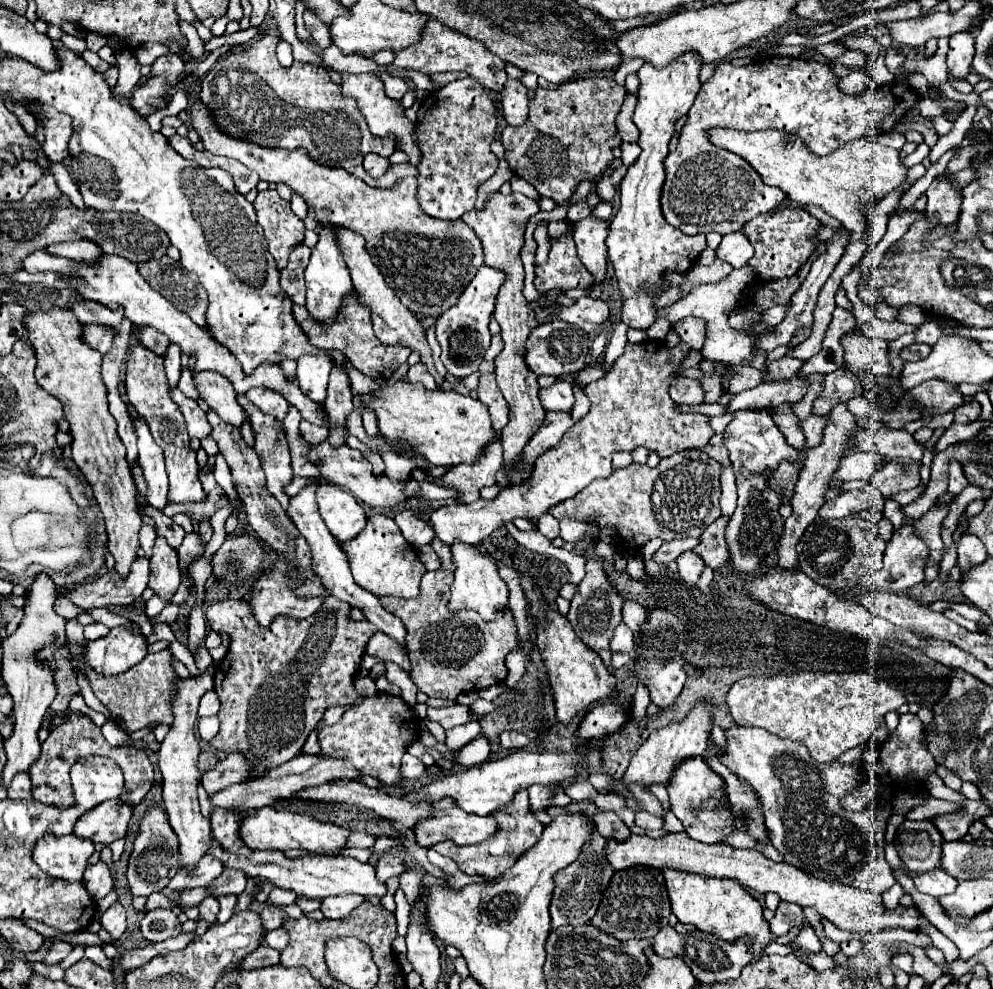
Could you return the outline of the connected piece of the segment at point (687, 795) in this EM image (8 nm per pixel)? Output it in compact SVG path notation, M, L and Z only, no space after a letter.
M691 757L691 759L683 761L677 767L667 791L669 791L669 799L671 799L671 811L683 823L683 827L691 839L707 843L707 845L723 843L729 835L733 835L737 831L733 813L729 813L729 809L701 809L701 805L709 797L713 797L713 793L727 793L725 781L715 771L709 769L709 765L703 761L703 757Z

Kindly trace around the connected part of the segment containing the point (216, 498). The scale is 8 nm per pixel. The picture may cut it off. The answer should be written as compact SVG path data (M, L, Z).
M213 473L209 475L203 475L201 477L201 483L203 483L203 489L207 493L207 499L203 503L183 503L183 505L167 505L165 507L165 513L169 517L177 515L177 513L191 513L197 521L201 521L203 517L211 517L217 509L221 509L223 505L227 505L227 495L225 491L215 483L215 477Z

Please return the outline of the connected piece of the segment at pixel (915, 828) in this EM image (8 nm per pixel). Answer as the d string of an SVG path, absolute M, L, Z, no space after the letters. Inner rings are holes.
M903 821L895 835L895 849L909 873L929 873L941 865L943 837L931 821Z

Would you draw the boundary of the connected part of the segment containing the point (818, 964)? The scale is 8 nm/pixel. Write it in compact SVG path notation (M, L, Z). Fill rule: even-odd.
M811 953L811 967L817 971L825 971L825 969L839 969L839 965L835 963L833 957L829 957L827 953Z

